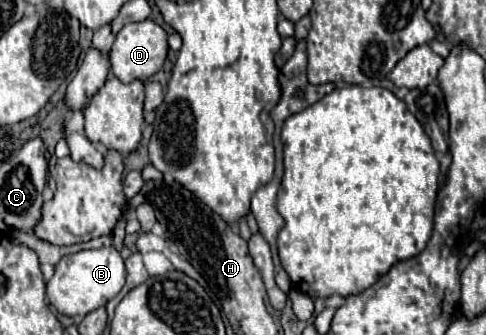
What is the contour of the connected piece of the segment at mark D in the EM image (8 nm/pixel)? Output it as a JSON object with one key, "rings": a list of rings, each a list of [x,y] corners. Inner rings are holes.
{"rings":[[[152,19],[128,23],[126,27],[122,27],[122,31],[118,31],[116,41],[110,49],[112,73],[122,83],[130,83],[134,79],[146,81],[148,77],[152,77],[162,67],[162,63],[166,61],[166,55],[168,55],[168,35],[160,25],[156,25]]]}

